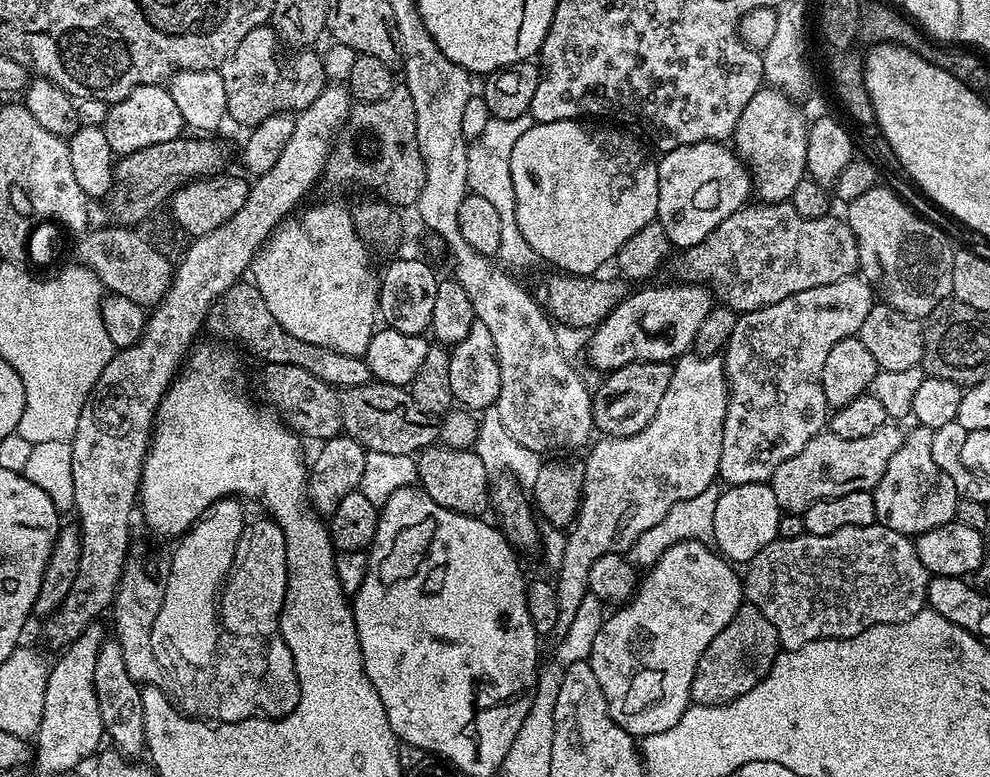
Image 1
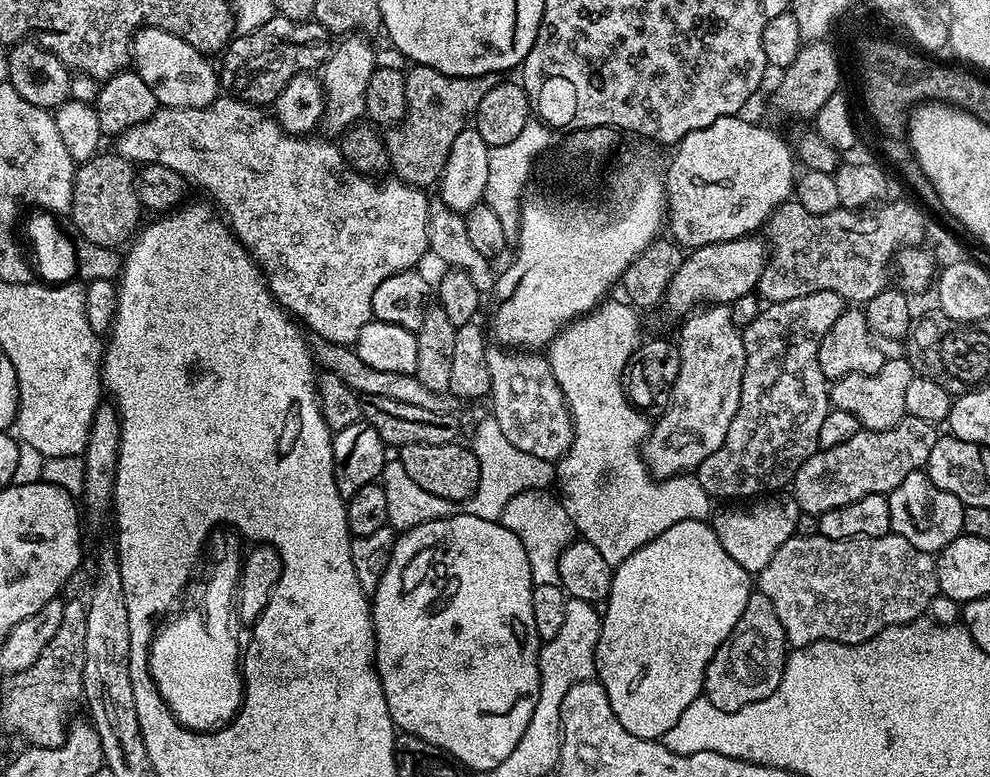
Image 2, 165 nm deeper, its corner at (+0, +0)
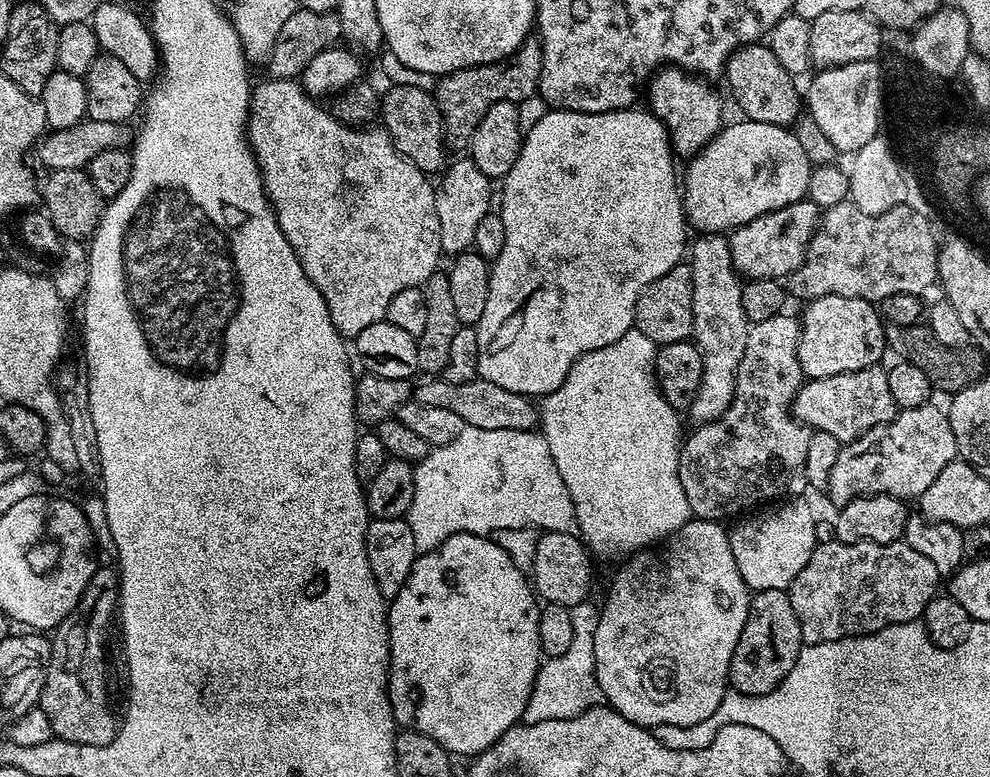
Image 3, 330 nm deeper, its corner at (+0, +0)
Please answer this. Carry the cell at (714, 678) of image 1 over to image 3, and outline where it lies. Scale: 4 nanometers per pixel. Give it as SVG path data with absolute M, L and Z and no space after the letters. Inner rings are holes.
M779 588L778 590L752 592L748 601L746 626L742 630L742 638L738 638L738 646L734 646L734 654L730 658L729 685L735 691L742 693L743 696L761 696L767 692L772 692L784 681L786 674L790 674L803 644L802 630L798 626L794 606L790 606L787 591Z

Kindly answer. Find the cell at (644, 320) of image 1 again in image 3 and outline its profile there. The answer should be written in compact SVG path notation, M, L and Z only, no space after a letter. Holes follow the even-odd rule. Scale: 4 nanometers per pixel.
M805 198L790 206L782 206L782 210L762 214L749 224L743 224L731 233L728 242L732 265L741 277L748 280L780 280L796 272L798 266L802 266L804 255L808 252L808 244L816 233L816 227L820 225L821 215L822 209L813 200Z

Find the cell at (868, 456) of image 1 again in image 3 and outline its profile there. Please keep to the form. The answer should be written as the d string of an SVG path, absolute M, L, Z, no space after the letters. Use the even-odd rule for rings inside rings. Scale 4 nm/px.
M929 402L913 408L901 408L896 417L890 422L874 426L866 434L856 440L847 441L841 447L838 459L834 462L834 470L830 470L830 478L826 495L836 503L843 506L859 496L899 496L901 498L918 498L950 466L952 460L957 459L956 439L954 430L950 430L947 411L943 407L935 408L935 403Z

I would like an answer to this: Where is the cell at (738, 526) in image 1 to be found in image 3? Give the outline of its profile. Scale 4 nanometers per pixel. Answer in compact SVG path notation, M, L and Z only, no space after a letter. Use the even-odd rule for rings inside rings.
M788 498L755 514L745 515L736 522L741 524L731 525L728 534L730 550L734 554L734 562L738 562L738 574L742 574L744 584L752 592L791 588L794 578L798 578L806 562L810 562L810 554L817 545L818 516L812 513L806 501L804 498Z

